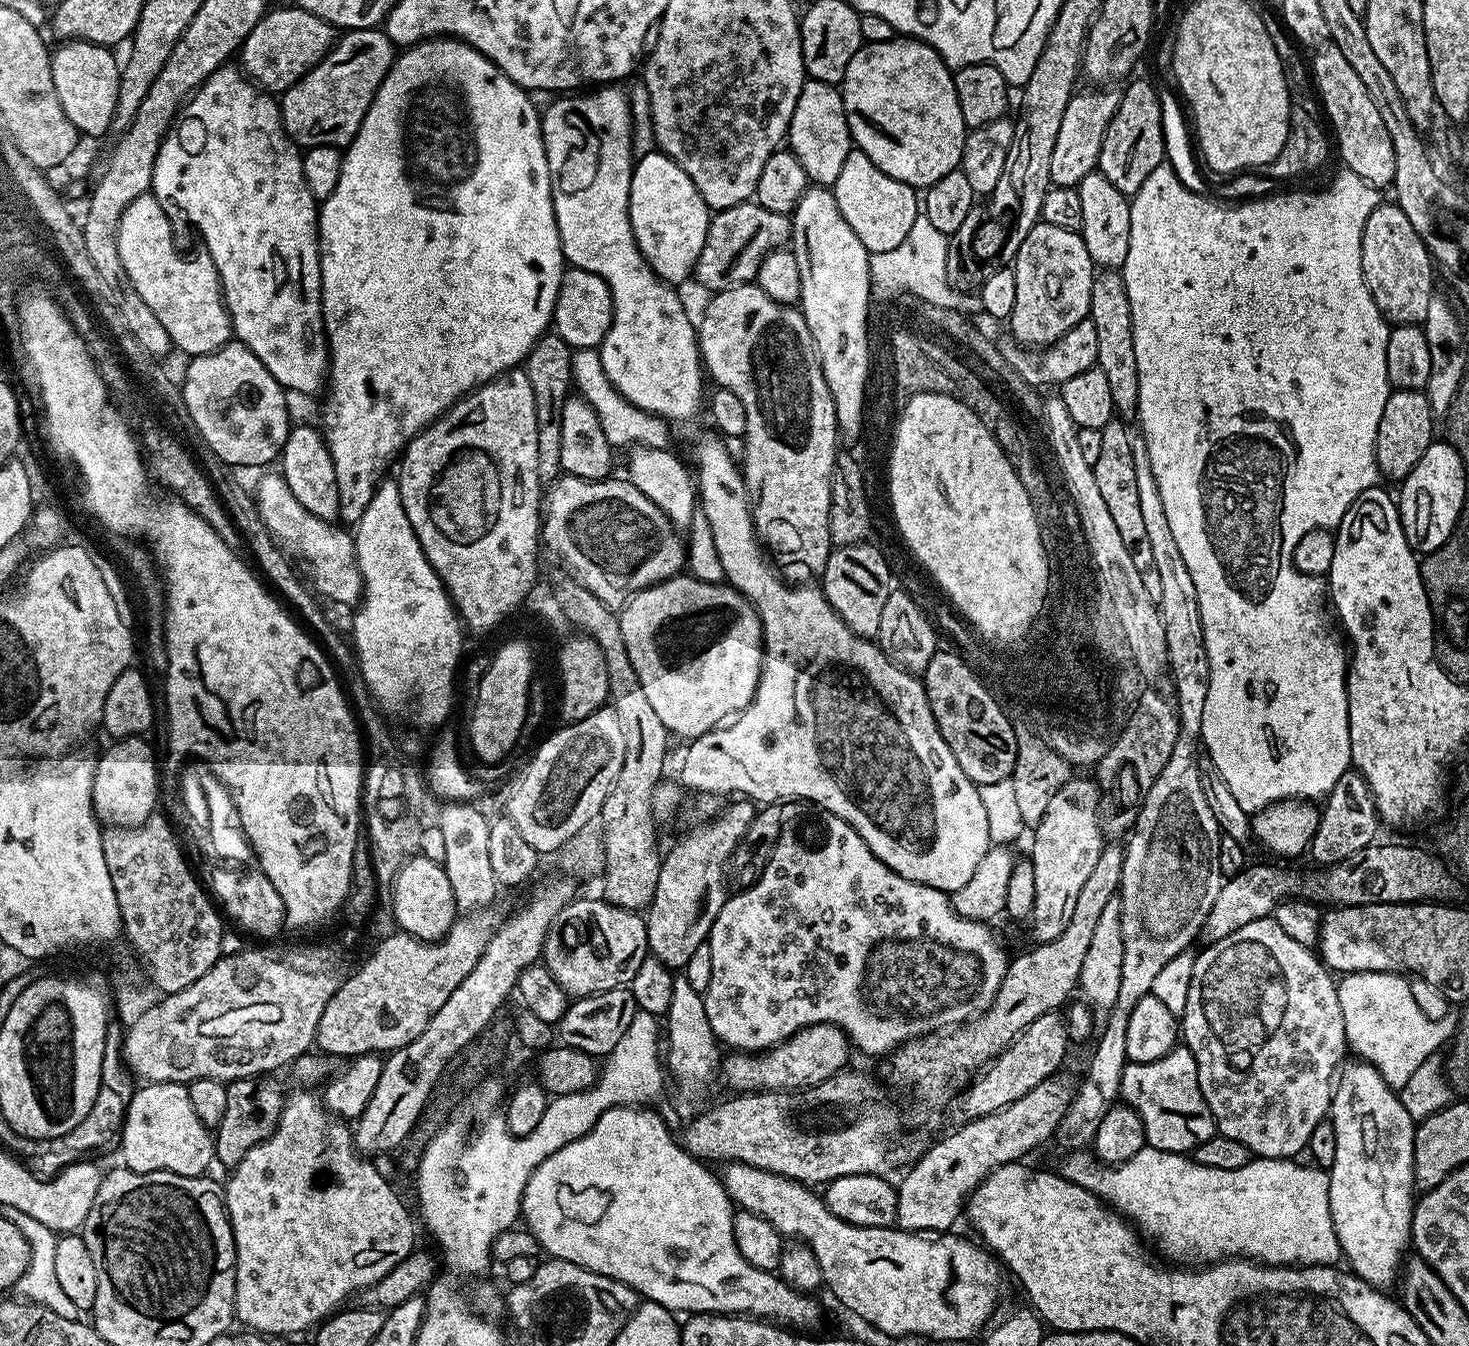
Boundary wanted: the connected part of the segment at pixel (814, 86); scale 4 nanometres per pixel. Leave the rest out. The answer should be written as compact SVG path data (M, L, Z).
M805 79L798 94L798 102L794 106L794 114L790 118L786 144L798 158L798 162L802 162L802 170L806 170L813 185L830 186L836 181L843 163L846 162L846 154L854 151L844 100L840 97L837 85Z

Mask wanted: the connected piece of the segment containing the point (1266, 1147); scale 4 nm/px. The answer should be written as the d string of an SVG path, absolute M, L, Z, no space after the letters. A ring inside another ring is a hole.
M1264 916L1261 920L1251 920L1246 922L1246 926L1242 926L1242 930L1234 930L1234 934L1230 934L1221 940L1213 940L1201 952L1195 953L1196 961L1192 967L1192 977L1190 978L1190 990L1186 994L1186 1006L1182 1015L1182 1040L1186 1047L1194 1054L1194 1062L1198 1066L1198 1082L1202 1094L1206 1098L1206 1102L1210 1106L1210 1114L1216 1123L1216 1131L1221 1136L1230 1138L1234 1142L1242 1142L1242 1146L1248 1148L1249 1153L1253 1157L1263 1158L1265 1160L1286 1160L1289 1158L1299 1157L1299 1152L1303 1153L1307 1149L1310 1142L1310 1134L1314 1134L1314 1126L1318 1126L1318 1122L1322 1122L1330 1112L1332 1107L1332 1093L1334 1091L1334 1081L1337 1079L1338 1073L1341 1071L1342 1065L1345 1063L1346 1057L1344 1052L1349 1051L1348 1039L1346 1038L1346 1030L1342 1022L1342 1006L1338 1006L1338 990L1336 989L1337 981L1334 979L1333 973L1325 968L1323 960L1309 945L1302 942L1294 942L1294 938L1290 938L1290 934L1286 934L1286 930L1282 930L1282 926L1278 926L1278 922L1272 916Z

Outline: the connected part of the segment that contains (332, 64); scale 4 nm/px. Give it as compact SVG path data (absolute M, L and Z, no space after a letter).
M379 27L345 31L332 45L331 52L324 55L324 61L315 64L297 84L290 86L287 92L283 93L280 117L284 119L284 130L290 139L305 149L323 144L343 149L351 144L362 126L362 118L366 118L366 110L370 110L370 102L378 86L382 86L382 78L386 78L397 55L397 45L393 44L392 39Z

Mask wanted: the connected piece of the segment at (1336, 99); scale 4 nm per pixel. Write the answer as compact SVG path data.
M1320 46L1314 53L1316 57L1312 60L1312 76L1320 87L1320 100L1324 103L1330 128L1332 123L1334 144L1340 147L1343 167L1358 174L1358 178L1372 184L1377 190L1387 189L1394 178L1394 142L1386 132L1386 122L1382 122L1378 106L1374 106L1374 98L1370 98L1366 86L1362 86L1362 78L1358 78L1350 62L1346 62L1342 50L1334 46Z

